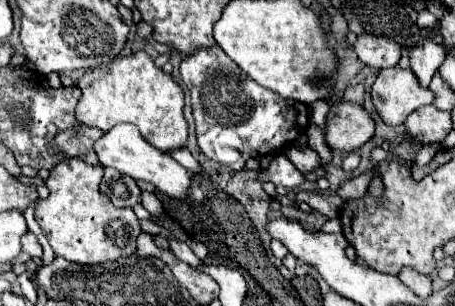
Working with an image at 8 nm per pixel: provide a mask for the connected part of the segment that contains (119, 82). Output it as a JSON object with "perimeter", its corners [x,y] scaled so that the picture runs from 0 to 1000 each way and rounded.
{"perimeter":[[[305,163],[288,183],[253,190],[240,216],[191,229],[169,281],[178,288],[178,327],[165,353],[174,399],[226,431],[244,425],[253,405],[288,399],[301,405],[327,471],[358,497],[407,477],[411,392],[402,386],[402,294],[376,242],[341,216],[323,170]]]}

